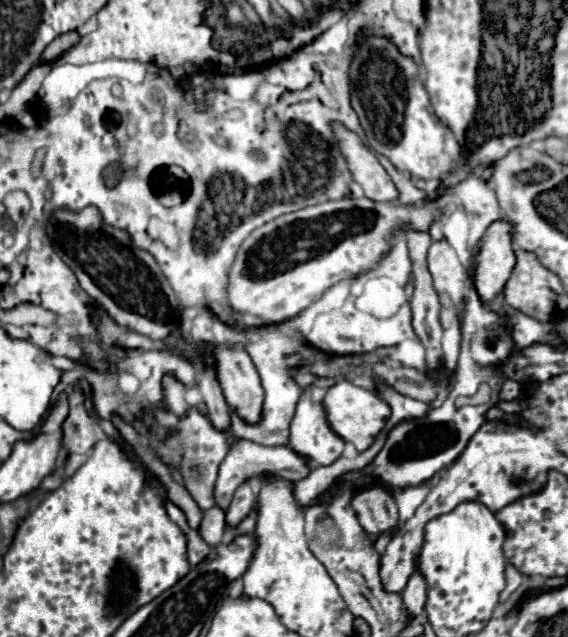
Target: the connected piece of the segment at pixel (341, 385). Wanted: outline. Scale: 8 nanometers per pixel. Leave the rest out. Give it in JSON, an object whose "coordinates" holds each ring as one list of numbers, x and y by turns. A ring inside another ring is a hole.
{"coordinates":[[346,379,334,383,334,385,328,389,328,393,326,393,326,397,324,397,324,407,326,407,328,421,330,421,332,429,334,429,344,441,354,443,354,447,356,447,358,451,364,451,364,449,368,449,368,447,374,443,376,435,382,431,382,427,386,425,386,421,388,421,388,417,390,417,390,413,392,413,392,411,390,411,390,405,388,405,382,397,378,397,376,393,370,393,370,391,366,391,366,389,350,383,350,381,346,381]]}

